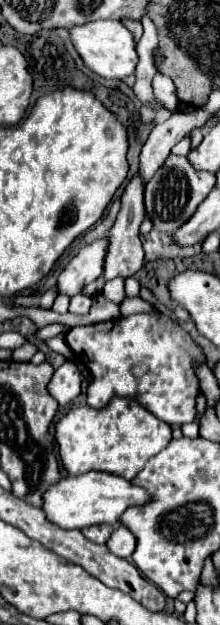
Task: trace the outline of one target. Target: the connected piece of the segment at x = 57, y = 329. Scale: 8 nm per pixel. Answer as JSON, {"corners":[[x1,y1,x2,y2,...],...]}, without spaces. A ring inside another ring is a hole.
{"corners":[[52,323,52,325,46,325,46,327,38,329,38,337,40,339,50,339,50,337,56,337,56,335,66,335,66,331,68,331,66,325]]}

